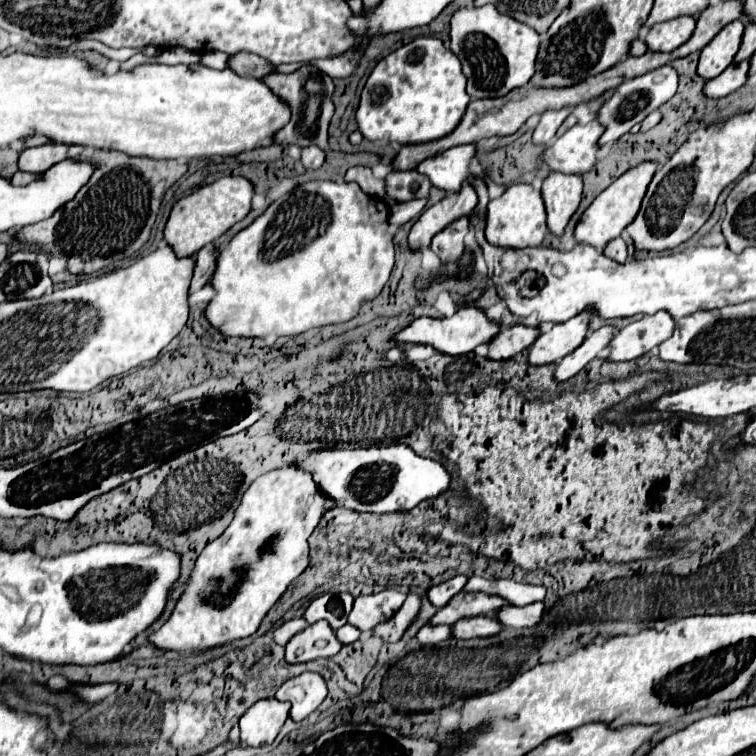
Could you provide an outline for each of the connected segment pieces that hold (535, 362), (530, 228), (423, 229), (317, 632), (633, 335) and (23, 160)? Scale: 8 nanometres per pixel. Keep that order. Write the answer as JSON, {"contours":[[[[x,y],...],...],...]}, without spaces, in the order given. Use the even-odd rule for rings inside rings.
{"contours":[[[[583,312],[567,322],[553,324],[551,330],[547,332],[541,332],[537,340],[531,344],[527,362],[531,366],[541,366],[541,364],[553,364],[565,358],[583,342],[589,318],[591,318],[591,312]]],[[[513,184],[499,198],[487,204],[485,214],[485,238],[491,246],[501,248],[529,248],[539,246],[547,232],[545,206],[539,190],[533,190],[529,184]]],[[[471,182],[463,184],[461,192],[457,194],[447,194],[441,202],[437,202],[435,206],[431,206],[429,210],[425,210],[419,220],[413,224],[411,232],[409,232],[409,242],[411,248],[419,250],[431,244],[431,238],[441,232],[447,224],[451,224],[455,218],[459,216],[469,216],[475,206],[477,206],[477,196],[475,196],[475,188]]],[[[321,620],[319,624],[309,626],[289,640],[285,646],[285,660],[295,662],[311,662],[317,658],[331,658],[341,650],[341,642],[335,636],[333,628]]],[[[657,312],[651,316],[643,316],[637,322],[621,328],[607,350],[605,360],[609,362],[627,362],[635,360],[649,350],[657,348],[663,340],[673,334],[675,320],[667,312]]],[[[43,144],[35,148],[27,148],[18,159],[19,170],[23,172],[45,172],[53,164],[65,158],[77,158],[83,152],[83,146],[67,146],[67,144]]]]}

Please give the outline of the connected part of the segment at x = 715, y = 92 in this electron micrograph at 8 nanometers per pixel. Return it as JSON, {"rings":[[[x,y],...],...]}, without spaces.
{"rings":[[[749,60],[731,64],[717,78],[707,80],[705,94],[713,96],[713,98],[723,98],[723,96],[739,90],[747,82],[747,72],[749,72]]]}

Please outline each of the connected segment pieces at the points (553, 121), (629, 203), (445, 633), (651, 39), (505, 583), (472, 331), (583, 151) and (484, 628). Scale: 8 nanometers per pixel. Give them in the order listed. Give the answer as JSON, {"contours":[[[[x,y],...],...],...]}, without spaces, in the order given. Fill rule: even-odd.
{"contours":[[[[561,108],[561,110],[547,110],[541,114],[541,120],[533,132],[535,144],[549,144],[555,138],[557,128],[563,124],[563,120],[573,112],[573,108]]],[[[643,162],[635,168],[629,168],[621,178],[617,178],[605,192],[601,192],[593,204],[585,210],[585,214],[581,216],[581,220],[577,222],[577,228],[575,228],[575,238],[579,242],[587,242],[599,250],[605,248],[605,244],[613,238],[617,238],[621,234],[621,230],[631,224],[631,220],[637,216],[639,212],[639,206],[641,206],[641,200],[647,192],[647,186],[655,174],[655,168],[657,164],[655,162]]],[[[423,626],[417,634],[417,640],[423,644],[423,646],[433,646],[433,644],[439,644],[439,642],[445,642],[445,640],[451,640],[451,628],[449,626]]],[[[679,16],[675,20],[655,24],[645,38],[649,52],[673,52],[681,44],[685,44],[695,30],[695,18]]],[[[469,578],[465,584],[465,592],[485,592],[485,594],[499,594],[515,606],[527,606],[533,602],[541,602],[545,598],[543,586],[519,584],[513,580],[487,580],[487,578]]],[[[473,306],[459,308],[451,318],[417,318],[399,334],[393,336],[393,342],[397,344],[425,344],[435,348],[441,354],[449,356],[461,356],[471,350],[475,350],[479,344],[487,344],[495,334],[499,332],[499,326],[495,322],[489,322],[483,310],[477,310]]],[[[597,120],[573,126],[551,146],[547,146],[543,152],[543,162],[553,172],[583,174],[595,166],[595,156],[599,150],[597,140],[603,132],[605,128]]],[[[477,616],[477,618],[459,620],[453,626],[453,636],[461,638],[461,640],[489,638],[489,636],[497,636],[501,630],[503,630],[503,624],[499,624],[497,620],[491,620],[491,618],[485,618],[485,616]]]]}

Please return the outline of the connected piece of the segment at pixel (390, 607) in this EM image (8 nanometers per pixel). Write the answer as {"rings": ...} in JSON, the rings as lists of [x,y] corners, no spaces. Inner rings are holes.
{"rings":[[[383,590],[379,594],[359,596],[355,598],[355,606],[349,614],[349,624],[363,632],[371,632],[377,624],[387,622],[403,606],[405,598],[407,594],[397,590]],[[363,600],[367,602],[367,606],[363,606]]]}

